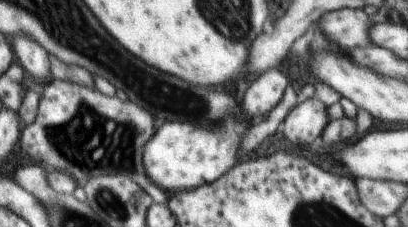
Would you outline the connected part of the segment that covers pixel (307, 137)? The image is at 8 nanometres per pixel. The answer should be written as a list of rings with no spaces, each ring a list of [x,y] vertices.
[[[315,95],[309,99],[301,98],[282,121],[284,137],[294,145],[317,143],[329,124],[325,109],[324,103]]]

